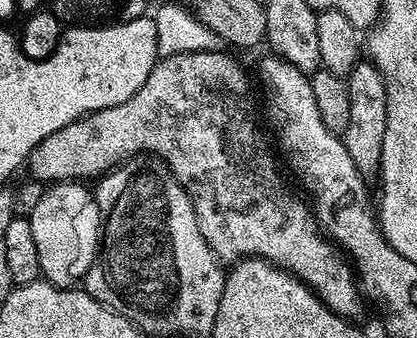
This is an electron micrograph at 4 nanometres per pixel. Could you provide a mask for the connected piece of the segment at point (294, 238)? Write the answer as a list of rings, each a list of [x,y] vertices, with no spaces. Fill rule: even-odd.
[[[224,50],[199,51],[158,58],[157,64],[153,66],[151,73],[147,77],[147,81],[143,81],[140,89],[131,97],[127,97],[127,101],[123,101],[111,109],[92,111],[91,114],[84,115],[81,119],[76,119],[71,125],[67,125],[55,133],[51,133],[51,137],[47,137],[42,141],[29,155],[27,171],[30,172],[28,174],[32,178],[42,181],[93,181],[113,170],[114,167],[118,167],[125,160],[133,158],[135,155],[142,153],[155,155],[170,167],[174,177],[183,184],[185,192],[192,197],[193,208],[197,214],[197,220],[199,221],[199,227],[203,233],[203,237],[218,260],[232,265],[239,259],[248,259],[250,257],[266,259],[269,263],[274,263],[277,267],[283,267],[285,270],[297,276],[298,279],[302,279],[308,287],[312,287],[316,291],[322,301],[337,315],[342,315],[342,317],[350,321],[356,320],[358,318],[356,315],[361,311],[361,303],[363,304],[363,292],[358,280],[355,278],[354,268],[351,266],[350,260],[339,250],[337,244],[331,238],[327,237],[321,224],[318,223],[316,215],[313,214],[310,204],[304,198],[301,200],[299,196],[292,195],[289,192],[289,187],[285,184],[285,179],[281,176],[280,169],[277,168],[278,156],[275,154],[275,151],[275,156],[273,156],[273,151],[269,148],[269,143],[265,140],[264,133],[257,128],[257,123],[253,120],[253,99],[249,96],[249,79],[245,76],[244,69],[227,54]]]

